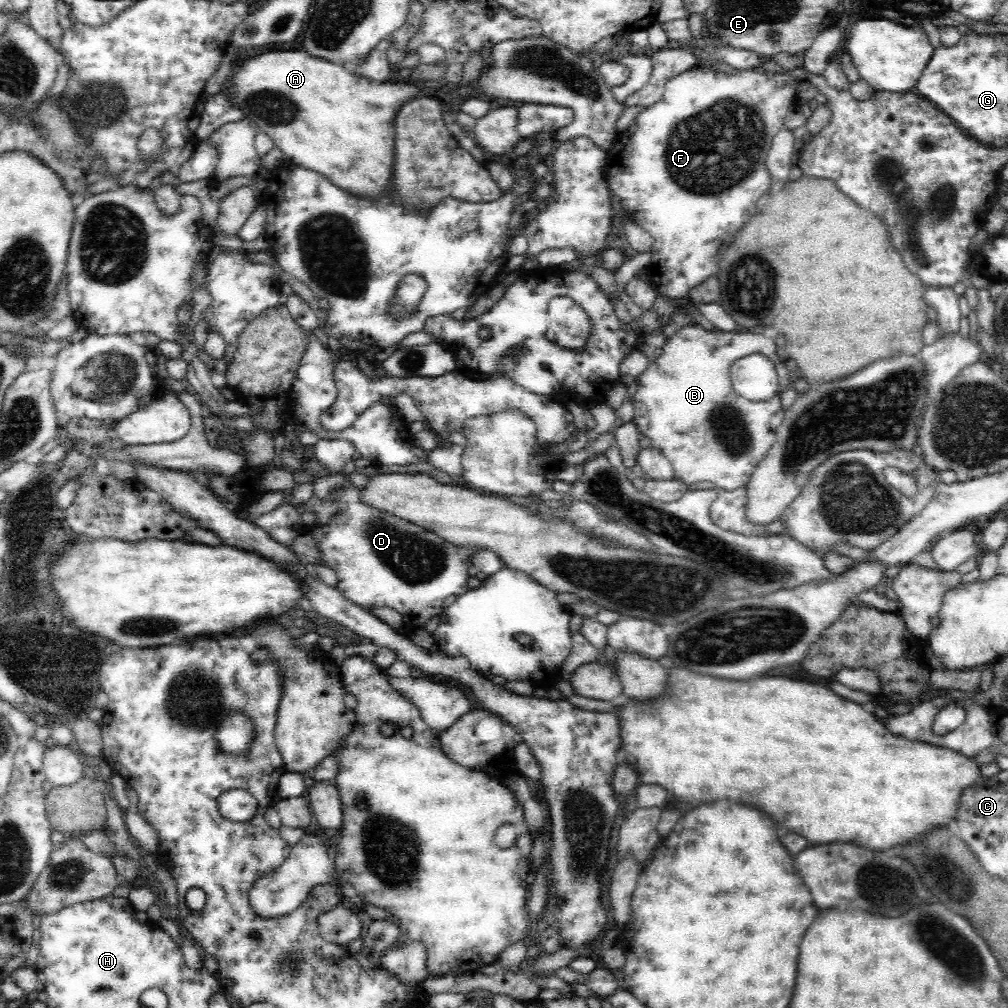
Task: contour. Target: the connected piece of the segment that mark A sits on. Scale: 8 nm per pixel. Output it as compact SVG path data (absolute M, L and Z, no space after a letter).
M270 50L269 52L262 52L258 56L250 56L250 58L242 58L236 60L232 66L232 73L226 78L222 86L224 89L225 100L234 108L239 108L243 112L243 116L251 120L253 124L258 127L259 132L262 132L270 138L274 146L278 147L287 161L296 167L306 168L308 170L323 174L336 187L343 188L355 195L370 197L372 199L384 199L387 195L388 179L391 175L392 163L394 163L394 117L407 102L410 102L416 97L430 96L426 93L422 84L410 84L405 80L398 83L391 84L384 82L379 84L370 81L366 77L356 75L351 69L344 68L339 64L328 64L328 61L312 58L306 52L296 52L296 50Z

